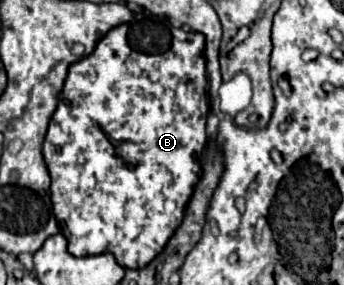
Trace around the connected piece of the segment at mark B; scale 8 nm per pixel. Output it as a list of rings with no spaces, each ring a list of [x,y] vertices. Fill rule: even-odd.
[[[134,17],[132,21],[110,29],[110,33],[106,33],[102,41],[98,41],[90,57],[84,57],[76,61],[74,65],[70,65],[68,77],[64,81],[64,89],[60,93],[58,107],[50,119],[50,127],[42,145],[42,154],[52,177],[50,193],[52,193],[54,215],[56,215],[60,233],[68,239],[68,251],[72,255],[86,257],[86,255],[112,253],[120,267],[142,269],[168,245],[170,237],[174,235],[174,229],[178,229],[178,225],[182,223],[184,209],[194,193],[194,185],[198,185],[202,177],[202,167],[196,161],[198,153],[204,149],[208,141],[208,135],[206,135],[206,117],[208,117],[206,61],[204,61],[202,51],[204,51],[204,37],[200,33],[170,27],[168,23],[156,17]]]

